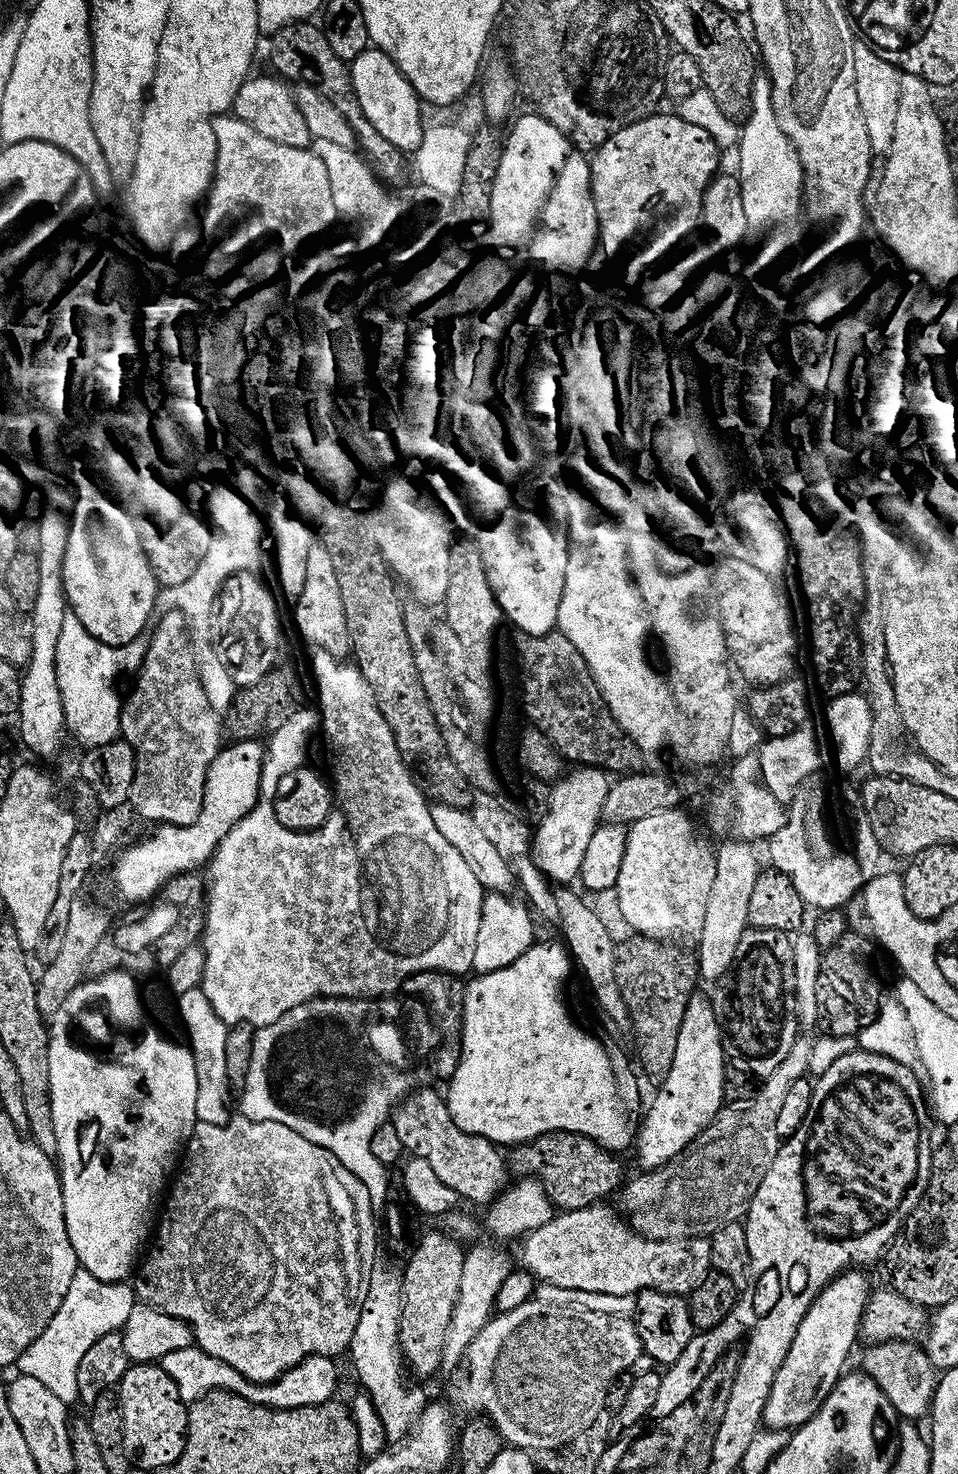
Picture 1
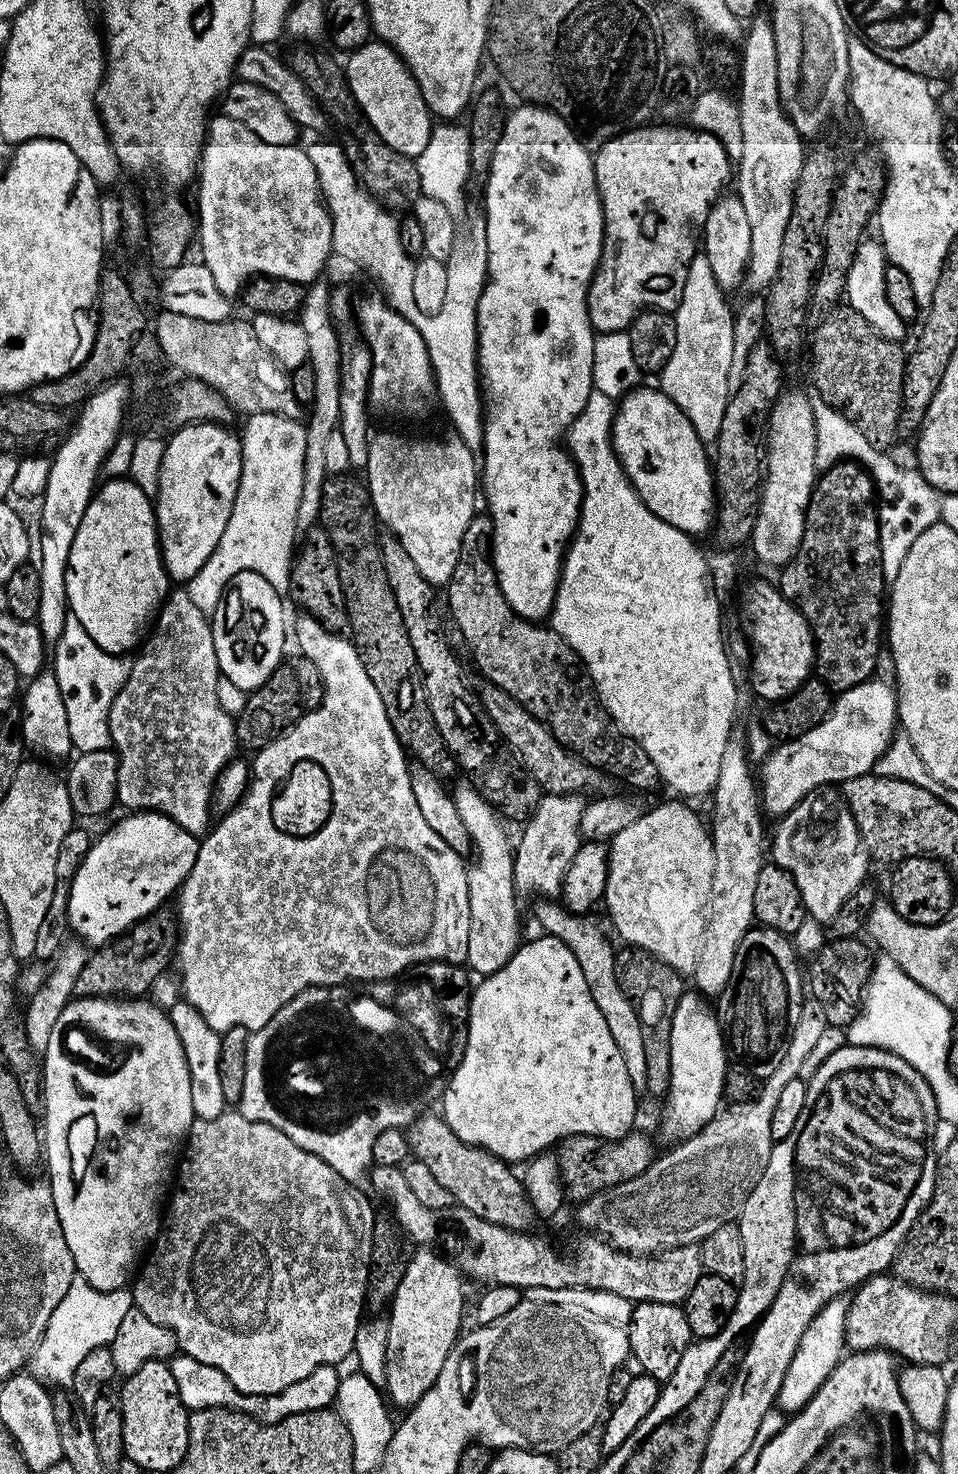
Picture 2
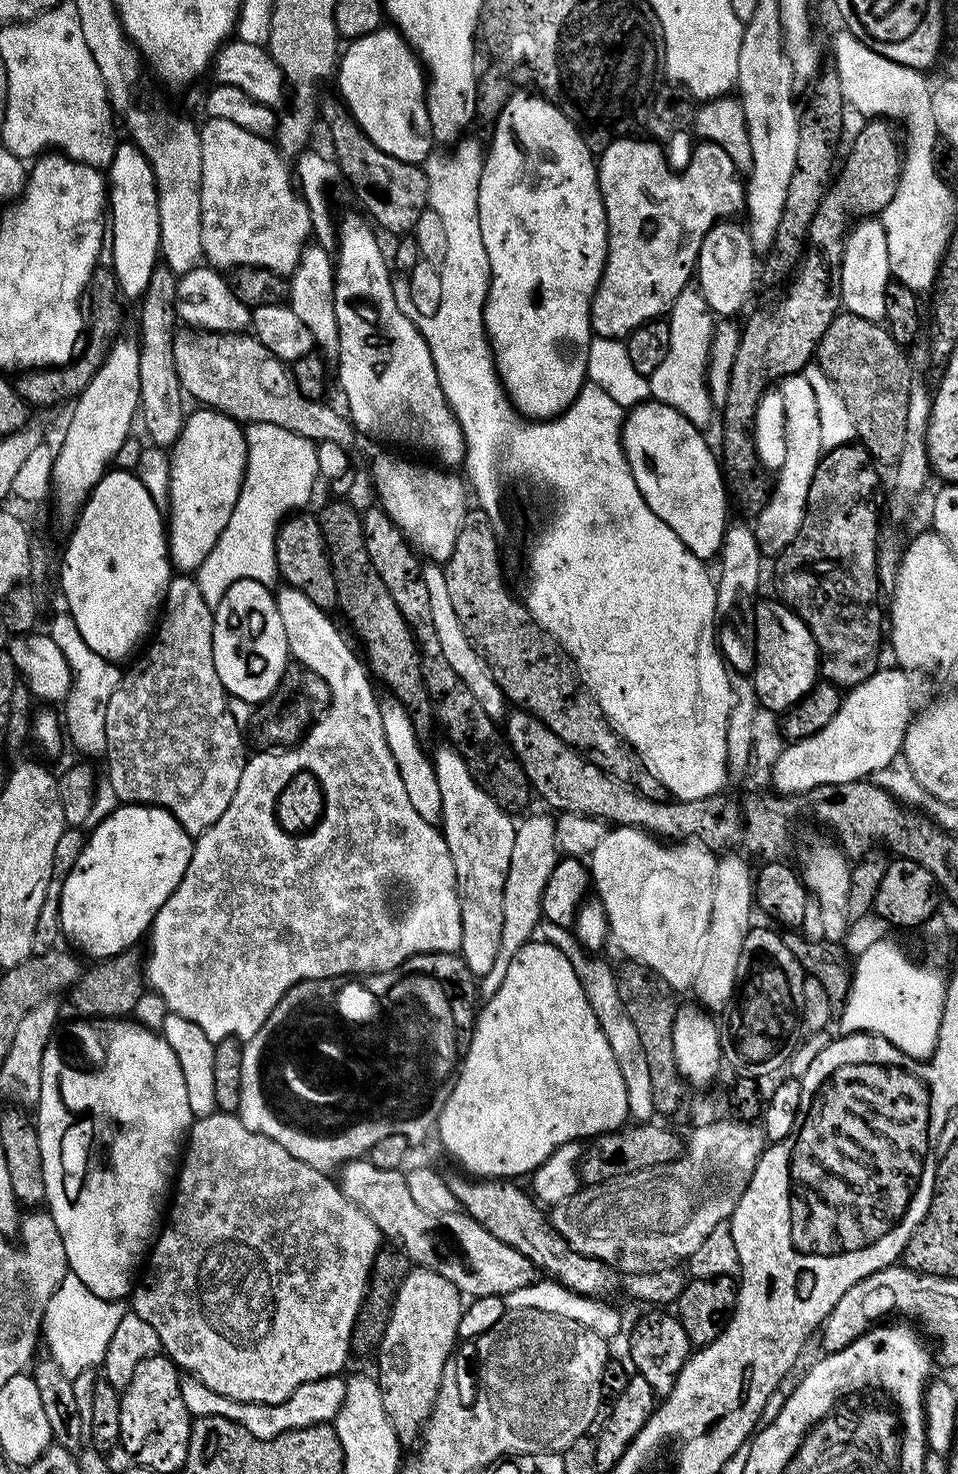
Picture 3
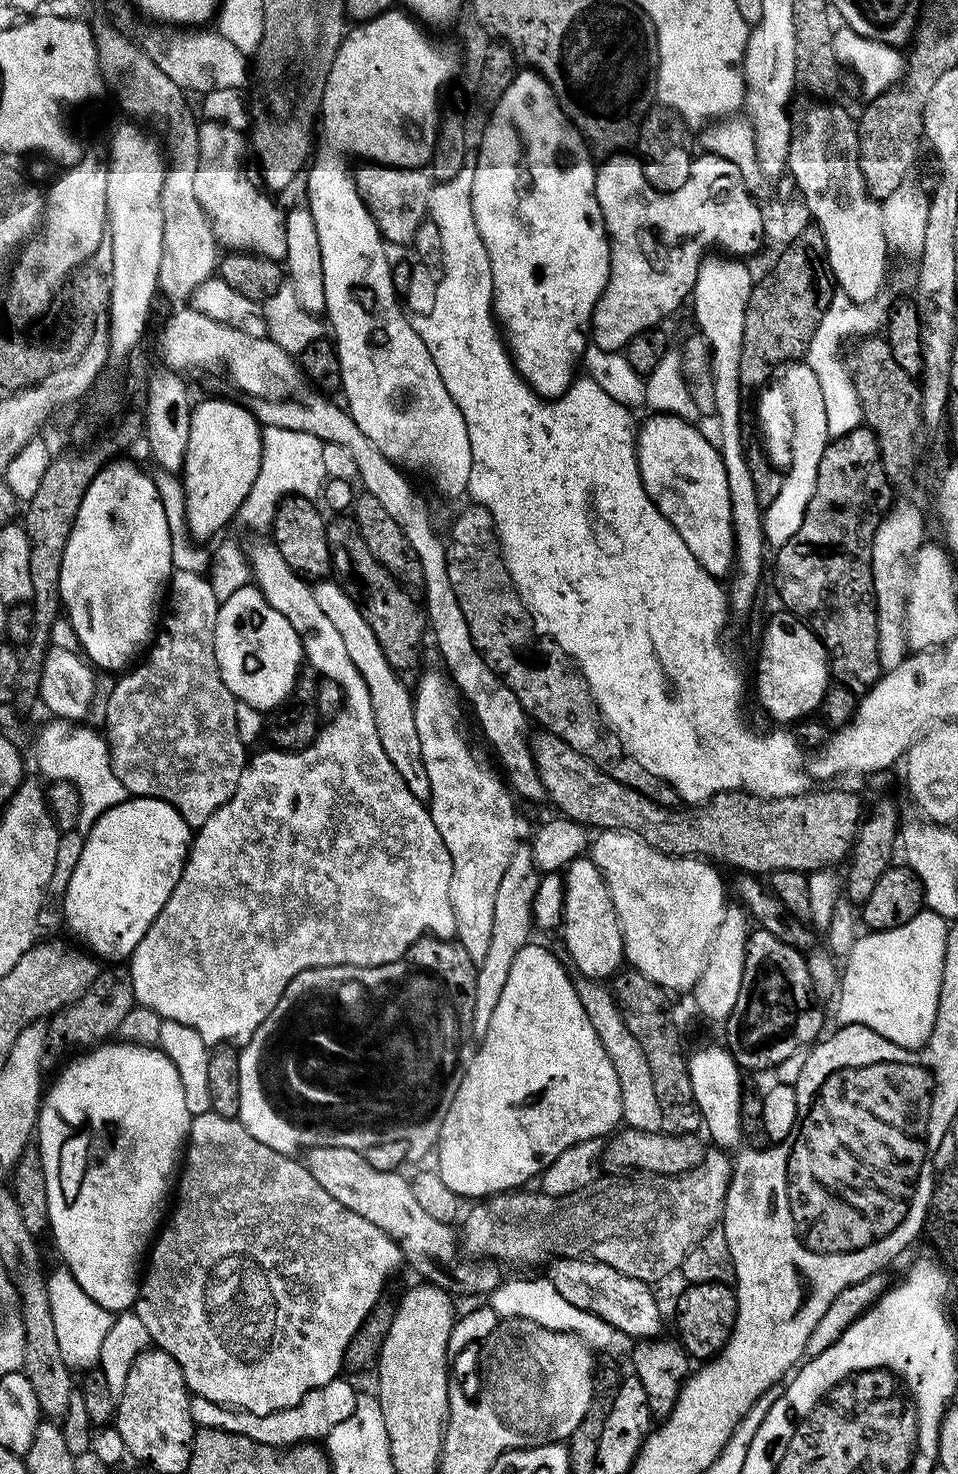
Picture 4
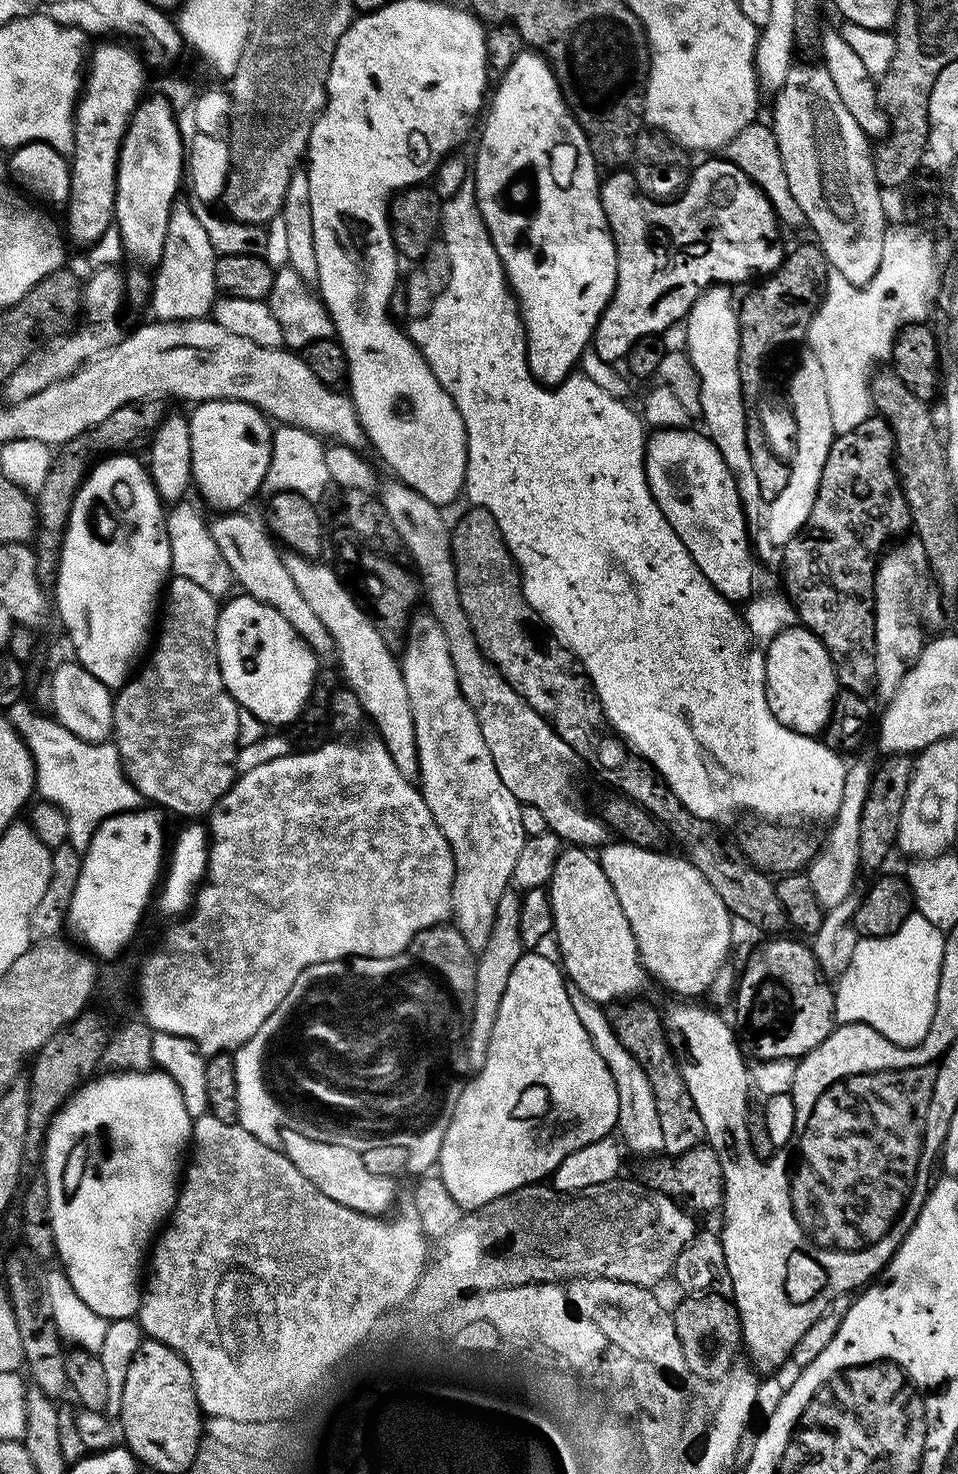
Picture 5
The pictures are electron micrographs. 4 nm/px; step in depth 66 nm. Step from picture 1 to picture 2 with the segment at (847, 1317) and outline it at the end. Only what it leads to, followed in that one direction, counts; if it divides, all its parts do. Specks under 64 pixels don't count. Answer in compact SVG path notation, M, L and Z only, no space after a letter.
M837 1298L824 1305L824 1308L806 1326L806 1334L802 1334L802 1342L798 1342L798 1350L794 1350L794 1358L790 1358L790 1366L786 1370L786 1378L782 1378L780 1393L776 1395L779 1411L795 1414L814 1398L814 1394L826 1382L828 1375L836 1369L845 1355L844 1327L846 1326L849 1301Z

